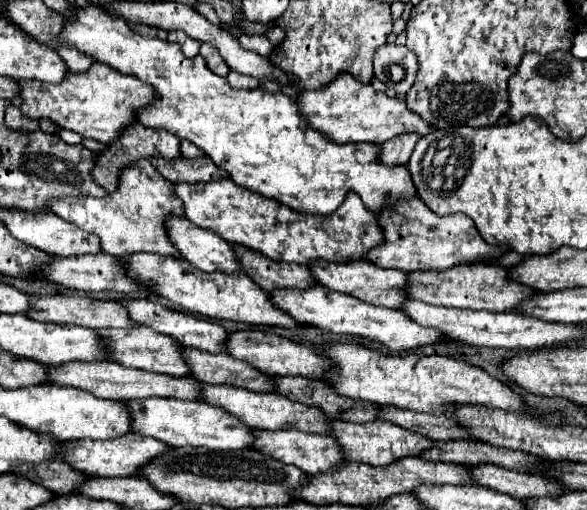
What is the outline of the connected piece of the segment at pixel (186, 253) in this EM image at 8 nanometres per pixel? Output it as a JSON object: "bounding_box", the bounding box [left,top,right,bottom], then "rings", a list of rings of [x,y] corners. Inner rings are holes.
{"bounding_box":[168,216,242,272],"rings":[[[184,216],[168,218],[168,238],[176,244],[176,250],[184,260],[204,272],[242,272],[236,262],[236,254],[226,240],[220,240],[214,232],[196,228]]]}

